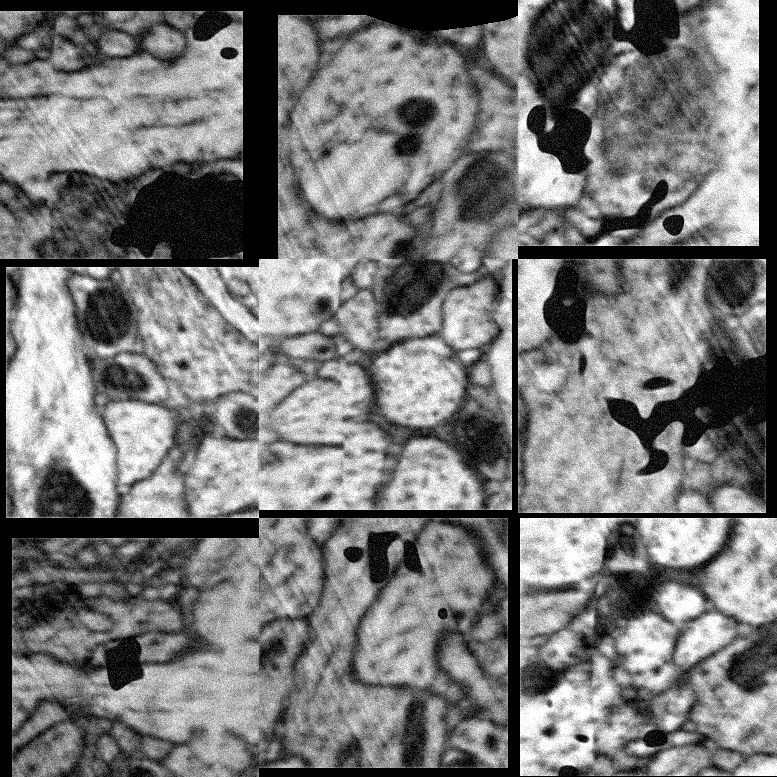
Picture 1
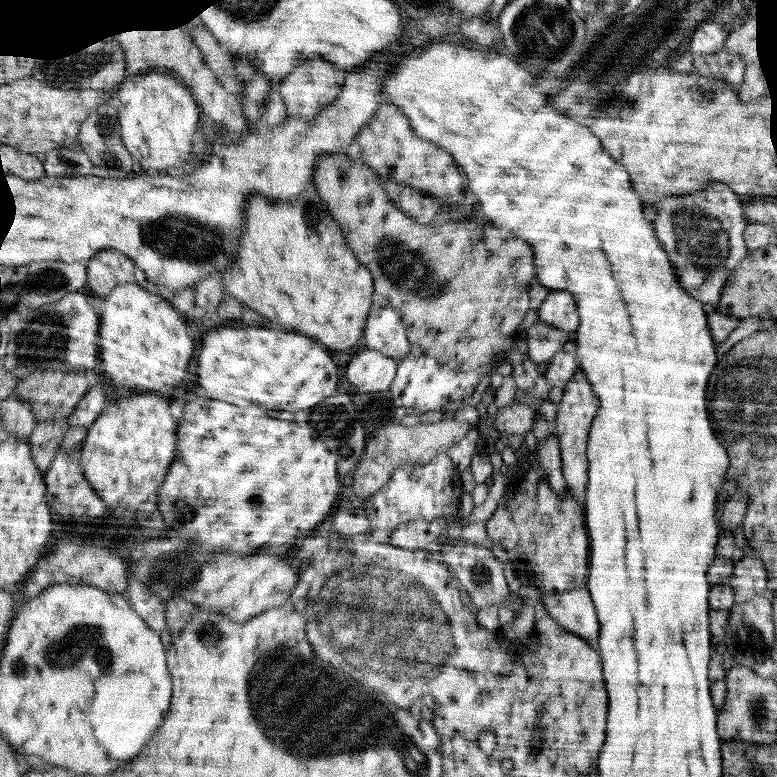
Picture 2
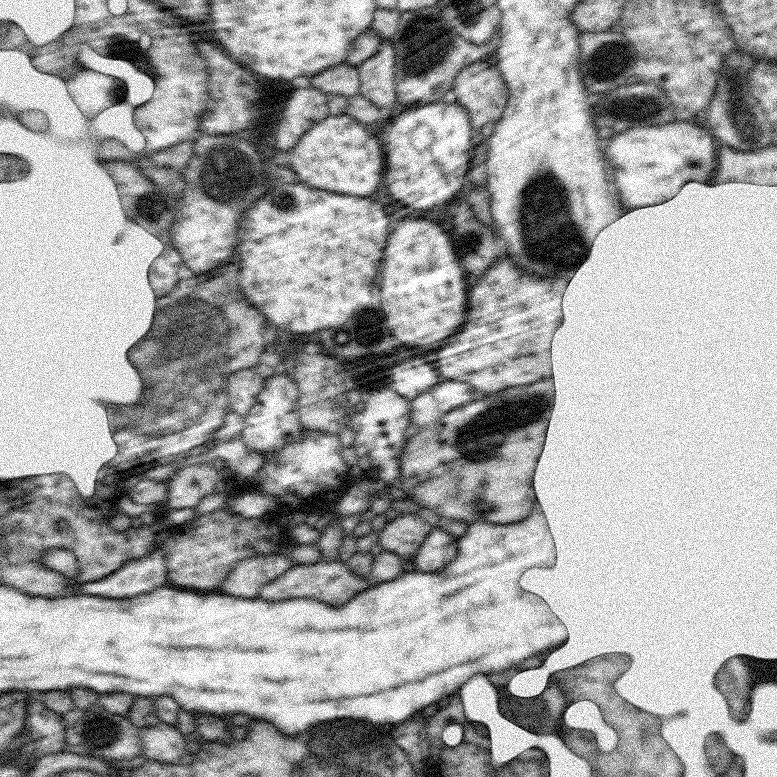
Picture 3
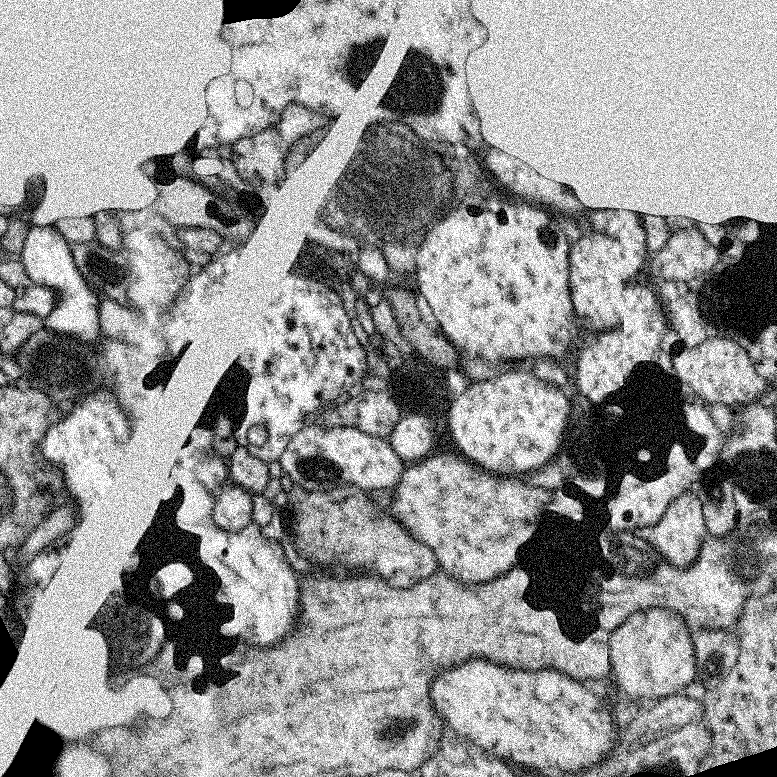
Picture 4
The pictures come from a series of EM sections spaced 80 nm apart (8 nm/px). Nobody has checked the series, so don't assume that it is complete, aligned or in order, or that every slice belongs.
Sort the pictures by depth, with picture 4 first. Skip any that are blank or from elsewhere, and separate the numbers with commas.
4, 1, 3, 2

